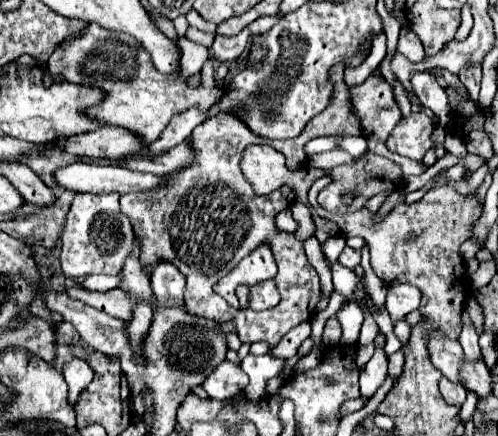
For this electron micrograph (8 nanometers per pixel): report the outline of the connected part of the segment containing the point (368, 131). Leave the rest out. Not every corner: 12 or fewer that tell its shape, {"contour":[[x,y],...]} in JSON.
{"contour":[[372,74],[350,88],[370,152],[399,165],[404,177],[421,175],[422,161],[386,148],[402,112],[392,86]]}

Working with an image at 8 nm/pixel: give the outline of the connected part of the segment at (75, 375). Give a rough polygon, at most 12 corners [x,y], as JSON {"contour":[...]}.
{"contour":[[72,358],[64,364],[68,402],[76,406],[93,380],[88,362]]}

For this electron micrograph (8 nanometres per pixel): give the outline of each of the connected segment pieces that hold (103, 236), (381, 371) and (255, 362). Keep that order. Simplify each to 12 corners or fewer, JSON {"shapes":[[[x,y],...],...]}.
{"shapes":[[[78,194],[62,234],[70,278],[116,276],[132,246],[118,194]],[[386,334],[374,338],[374,356],[360,370],[360,398],[368,400],[388,376]],[[248,354],[240,366],[250,376],[248,400],[262,400],[266,380],[284,372],[286,358]]]}

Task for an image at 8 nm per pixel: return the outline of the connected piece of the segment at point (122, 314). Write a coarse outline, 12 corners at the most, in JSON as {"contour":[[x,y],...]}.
{"contour":[[66,290],[74,300],[126,320],[132,300],[120,290]]}

